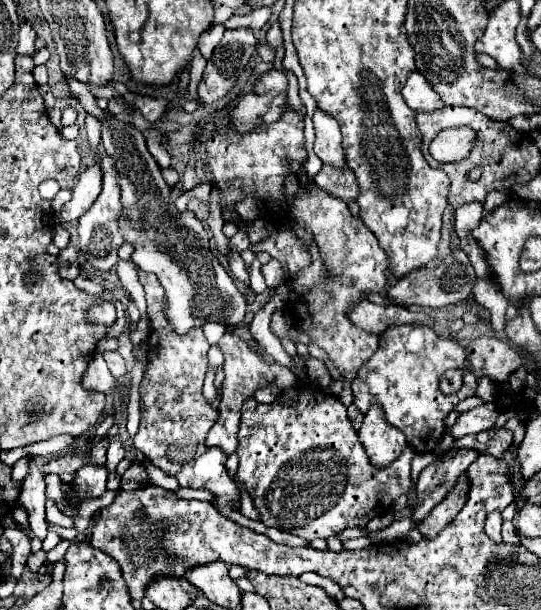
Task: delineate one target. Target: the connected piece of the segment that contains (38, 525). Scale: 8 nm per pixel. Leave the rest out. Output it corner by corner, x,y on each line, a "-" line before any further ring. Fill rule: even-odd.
29,456
29,472
23,480
23,492
19,502
29,512
29,528
39,540
47,536
47,520
45,520
45,474
37,468
35,460

